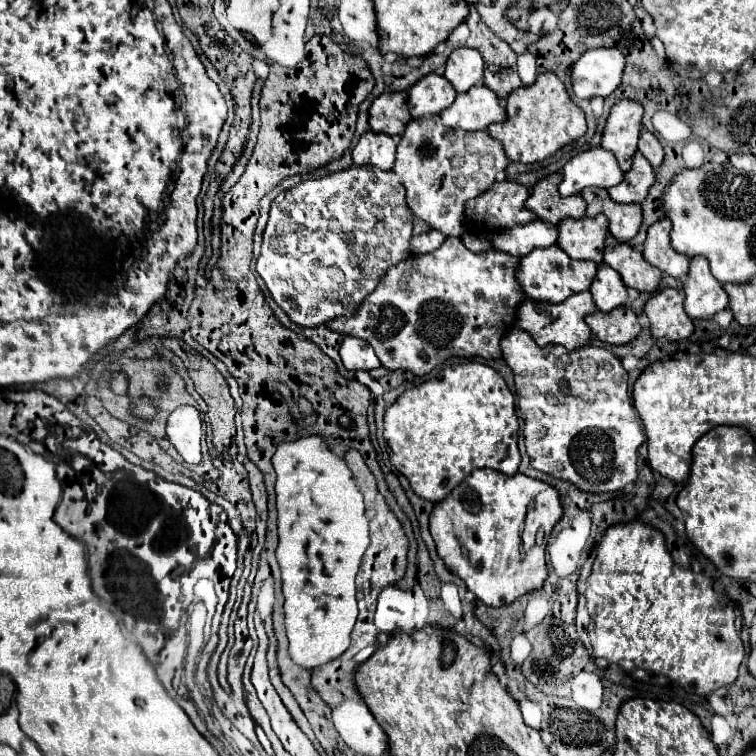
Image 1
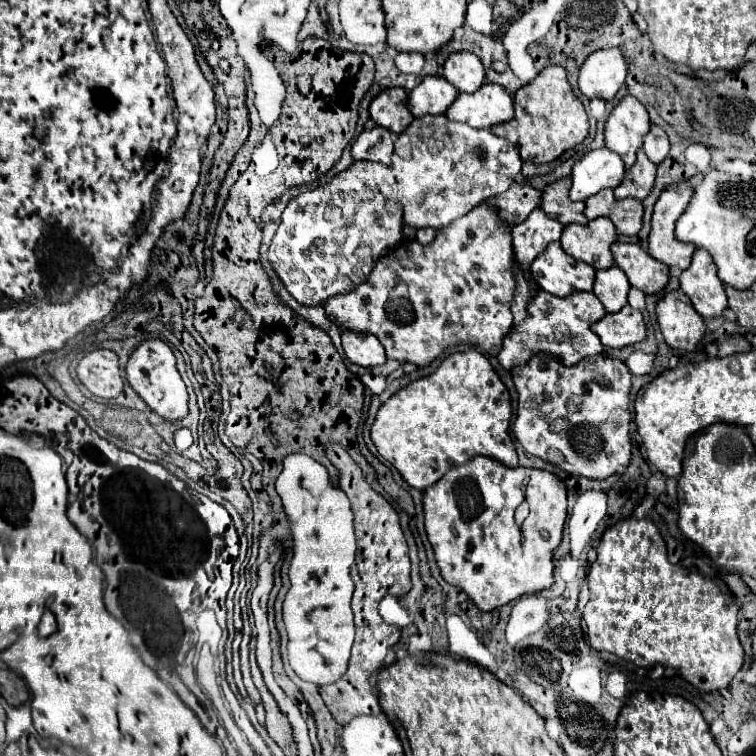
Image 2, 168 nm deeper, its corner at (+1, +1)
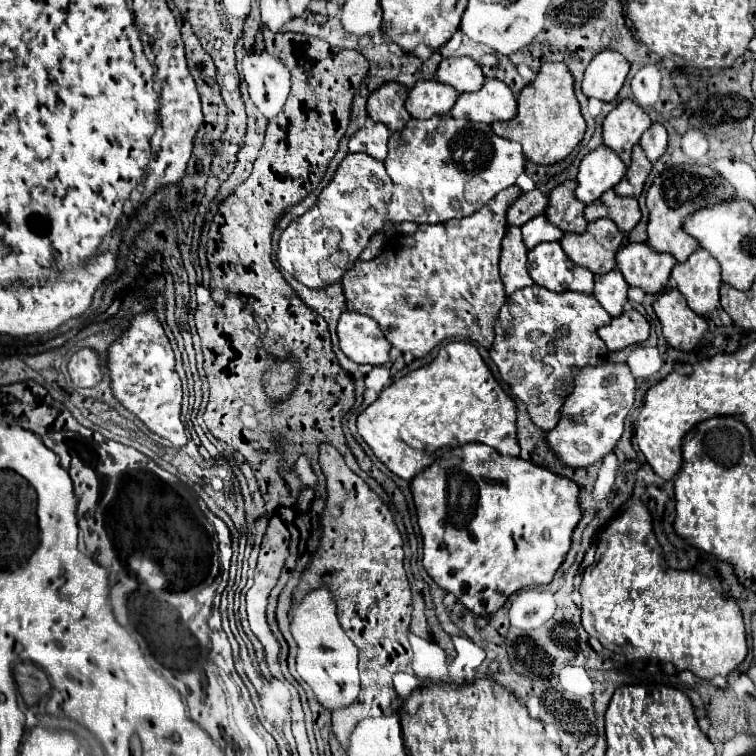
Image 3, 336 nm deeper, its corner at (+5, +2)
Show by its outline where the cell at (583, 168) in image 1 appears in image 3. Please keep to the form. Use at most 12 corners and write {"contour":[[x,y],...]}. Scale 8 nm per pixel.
{"contour":[[598,146],[580,162],[576,198],[584,204],[626,172],[618,154]]}

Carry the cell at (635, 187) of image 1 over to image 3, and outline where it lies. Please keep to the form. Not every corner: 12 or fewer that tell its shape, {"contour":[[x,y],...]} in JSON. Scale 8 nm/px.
{"contour":[[636,144],[632,164],[620,184],[618,196],[638,198],[650,170],[650,160]]}

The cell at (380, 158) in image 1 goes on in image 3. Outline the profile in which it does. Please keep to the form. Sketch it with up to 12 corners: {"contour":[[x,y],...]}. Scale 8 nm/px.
{"contour":[[360,128],[350,138],[350,152],[386,158],[388,128]]}

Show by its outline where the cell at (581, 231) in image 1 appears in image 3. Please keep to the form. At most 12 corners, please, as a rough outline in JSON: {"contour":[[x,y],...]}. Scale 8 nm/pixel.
{"contour":[[600,218],[564,234],[566,256],[594,274],[616,268],[618,226]]}

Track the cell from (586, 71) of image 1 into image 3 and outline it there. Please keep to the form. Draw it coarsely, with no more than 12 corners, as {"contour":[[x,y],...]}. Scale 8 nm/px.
{"contour":[[602,50],[584,72],[582,92],[612,102],[630,62]]}

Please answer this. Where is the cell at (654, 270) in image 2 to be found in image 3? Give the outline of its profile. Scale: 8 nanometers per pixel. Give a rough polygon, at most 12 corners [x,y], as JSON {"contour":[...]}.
{"contour":[[648,244],[620,248],[616,262],[630,286],[662,292],[674,256]]}

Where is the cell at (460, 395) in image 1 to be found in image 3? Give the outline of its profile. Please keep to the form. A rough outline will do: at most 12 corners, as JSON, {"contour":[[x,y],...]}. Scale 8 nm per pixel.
{"contour":[[468,342],[392,382],[358,416],[412,480],[442,446],[520,454],[516,404]]}

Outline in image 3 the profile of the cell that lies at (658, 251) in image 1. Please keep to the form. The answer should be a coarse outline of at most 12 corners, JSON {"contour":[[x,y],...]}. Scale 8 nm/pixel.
{"contour":[[706,164],[660,172],[646,196],[648,244],[678,262],[698,250],[694,210],[734,200]]}

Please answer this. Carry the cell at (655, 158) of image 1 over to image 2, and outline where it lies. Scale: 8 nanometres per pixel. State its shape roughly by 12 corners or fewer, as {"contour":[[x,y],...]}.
{"contour":[[652,125],[644,137],[644,153],[654,165],[666,159],[670,143]]}

